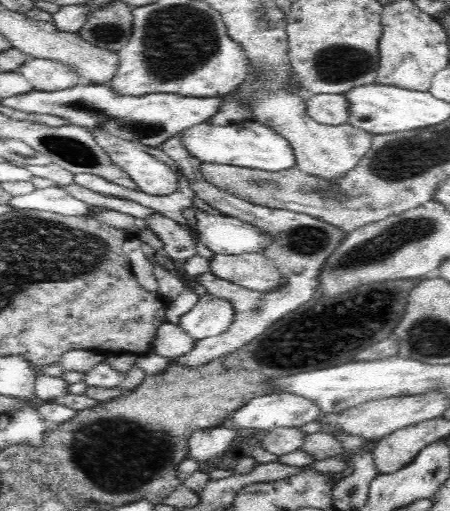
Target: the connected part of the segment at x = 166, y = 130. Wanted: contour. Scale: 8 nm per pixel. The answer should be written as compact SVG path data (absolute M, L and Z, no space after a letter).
M84 82L72 86L72 88L65 88L64 90L54 92L34 89L24 94L1 99L1 104L14 110L34 112L37 115L43 115L44 113L54 114L63 118L68 125L83 126L92 133L94 133L94 128L99 128L99 130L105 130L108 134L119 136L124 140L131 140L144 146L152 146L152 148L160 148L161 144L164 144L168 138L172 138L172 136L178 134L179 131L185 131L187 128L192 128L195 124L200 124L211 119L224 104L224 100L223 97L198 98L168 93L152 93L140 96L120 95L120 93L112 91L112 87L108 83L96 84Z

